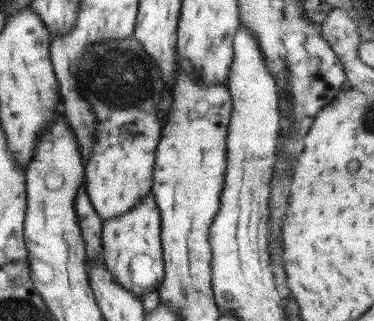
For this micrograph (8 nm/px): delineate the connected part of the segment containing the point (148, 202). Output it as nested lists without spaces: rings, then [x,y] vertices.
[[[152,192],[145,200],[141,200],[135,209],[109,219],[102,228],[102,259],[106,269],[113,275],[115,283],[135,295],[143,298],[145,295],[158,291],[164,280],[164,260],[161,244],[161,214]]]

